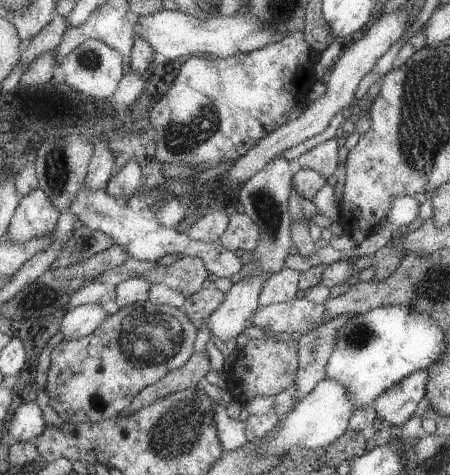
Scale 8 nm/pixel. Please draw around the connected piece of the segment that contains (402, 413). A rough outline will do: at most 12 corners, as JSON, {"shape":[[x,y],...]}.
{"shape":[[427,369],[379,394],[371,404],[380,418],[402,426],[427,389]]}

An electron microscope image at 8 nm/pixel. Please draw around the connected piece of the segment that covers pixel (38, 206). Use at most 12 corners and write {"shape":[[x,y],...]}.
{"shape":[[42,189],[24,196],[9,235],[48,237],[62,216]]}

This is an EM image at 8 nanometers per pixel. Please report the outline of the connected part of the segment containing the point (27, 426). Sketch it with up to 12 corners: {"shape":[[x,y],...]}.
{"shape":[[36,401],[22,403],[9,428],[17,443],[27,443],[47,427]]}

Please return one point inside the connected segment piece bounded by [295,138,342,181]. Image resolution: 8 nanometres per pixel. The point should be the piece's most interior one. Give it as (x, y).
(323, 158)

